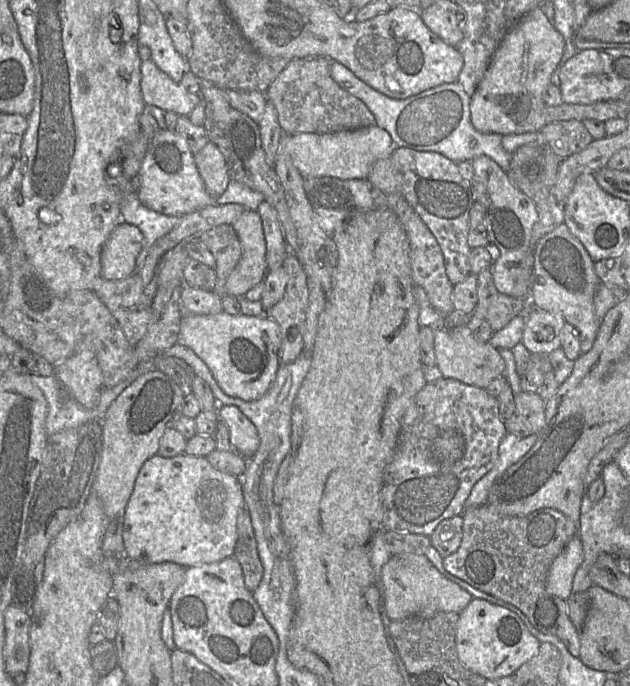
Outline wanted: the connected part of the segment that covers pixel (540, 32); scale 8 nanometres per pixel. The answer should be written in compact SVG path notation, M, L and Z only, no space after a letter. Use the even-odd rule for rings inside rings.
M538 6L524 15L504 36L471 97L470 115L474 128L502 136L540 132L544 119L544 92L565 50L562 35Z

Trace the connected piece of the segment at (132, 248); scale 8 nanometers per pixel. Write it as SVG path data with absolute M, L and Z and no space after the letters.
M120 222L101 253L102 277L111 281L124 280L133 275L143 244L144 237L135 225Z

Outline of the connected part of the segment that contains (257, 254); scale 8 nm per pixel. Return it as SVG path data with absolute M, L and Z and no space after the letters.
M245 210L231 225L240 240L242 255L226 281L225 291L242 297L267 273L266 242L257 211Z

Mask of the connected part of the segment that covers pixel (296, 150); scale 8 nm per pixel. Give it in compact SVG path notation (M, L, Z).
M375 125L331 134L300 133L287 139L285 146L303 179L366 179L373 163L391 157L395 149L390 134Z

